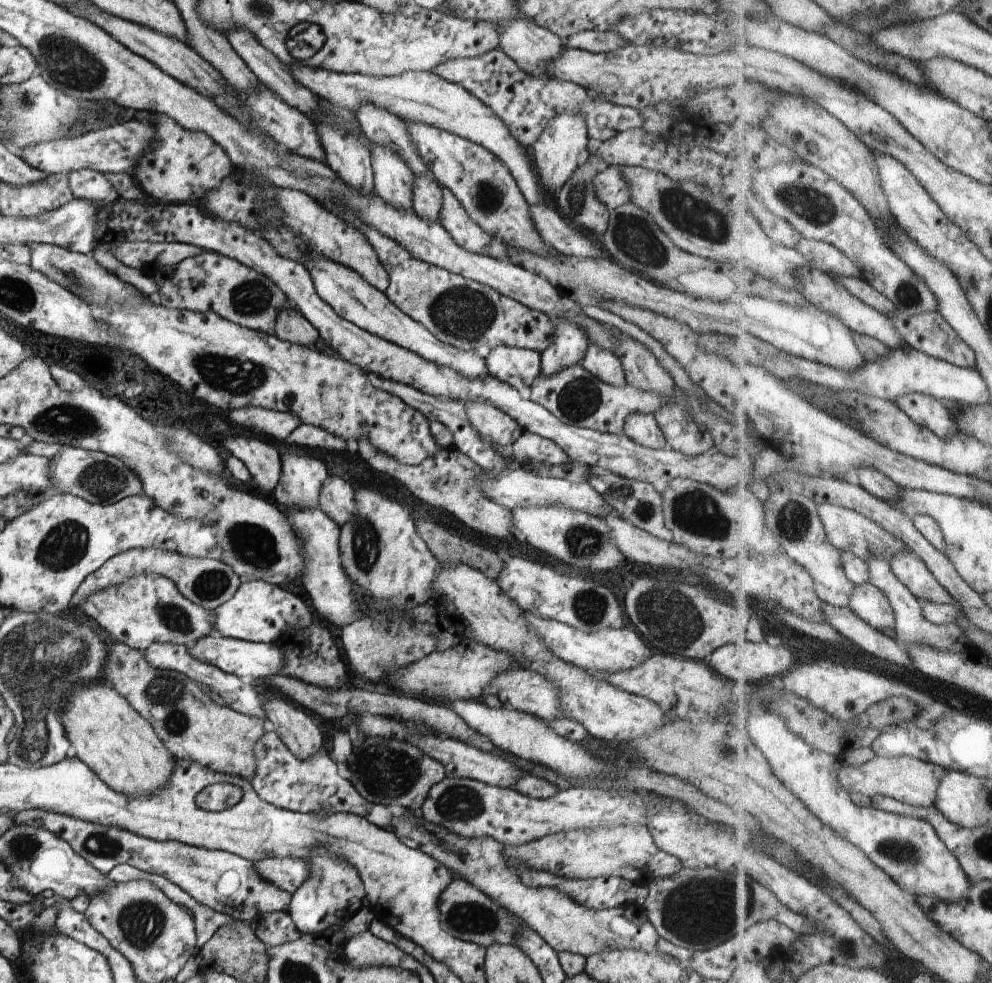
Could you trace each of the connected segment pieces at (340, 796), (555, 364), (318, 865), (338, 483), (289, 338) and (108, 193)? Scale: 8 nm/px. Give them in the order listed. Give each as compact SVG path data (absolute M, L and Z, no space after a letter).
M263 733L253 746L255 756L255 774L249 785L263 800L279 809L295 813L314 813L329 815L331 813L352 813L378 828L391 831L392 822L400 815L400 809L394 809L366 802L345 778L337 774L336 764L329 758L329 752L319 748L313 756L299 759L273 733Z
M553 319L552 323L553 338L540 353L540 374L543 376L579 365L589 345L584 332L573 321Z
M317 848L315 854L306 860L309 862L309 876L291 895L287 910L301 936L337 929L366 906L364 887L353 866L347 866L341 858L325 854L321 848Z
M336 476L325 478L325 481L321 484L317 500L318 508L337 527L345 524L355 511L353 488Z
M281 308L273 320L273 335L280 340L300 346L315 345L318 332L294 308Z
M85 169L70 171L66 175L72 198L93 202L96 206L111 204L119 198L111 182L99 172Z

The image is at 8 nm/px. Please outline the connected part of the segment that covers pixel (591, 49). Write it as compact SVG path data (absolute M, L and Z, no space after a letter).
M581 30L564 39L566 49L585 50L589 53L609 53L628 46L617 34L602 30Z

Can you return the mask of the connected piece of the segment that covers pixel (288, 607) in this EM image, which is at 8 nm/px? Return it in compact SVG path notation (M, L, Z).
M262 581L241 583L232 598L212 611L212 616L214 633L253 643L275 643L290 631L305 630L315 618L300 598L284 587Z

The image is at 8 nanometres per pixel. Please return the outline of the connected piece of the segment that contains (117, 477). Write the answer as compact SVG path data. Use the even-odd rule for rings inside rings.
M68 444L62 445L62 449L48 460L48 475L60 493L83 498L90 504L114 504L123 498L142 494L139 476L120 459Z

